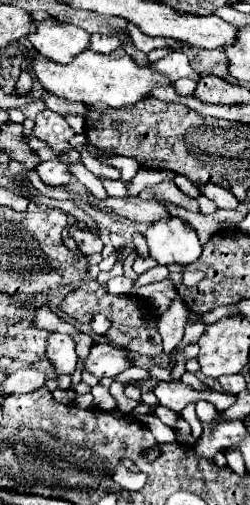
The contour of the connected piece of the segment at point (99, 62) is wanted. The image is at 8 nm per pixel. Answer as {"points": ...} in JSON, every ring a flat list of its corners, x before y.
{"points":[[119,47,107,55,93,53,93,51,81,51,81,55,75,55,67,65,53,63,51,59,45,59,39,53,29,53,29,59,33,59,31,69,35,79,43,89,49,93,67,99,67,101,79,101,79,103,105,103,109,107,125,107,133,105,149,95,155,83,171,85,163,75,153,71,151,67,139,67,135,61]]}

